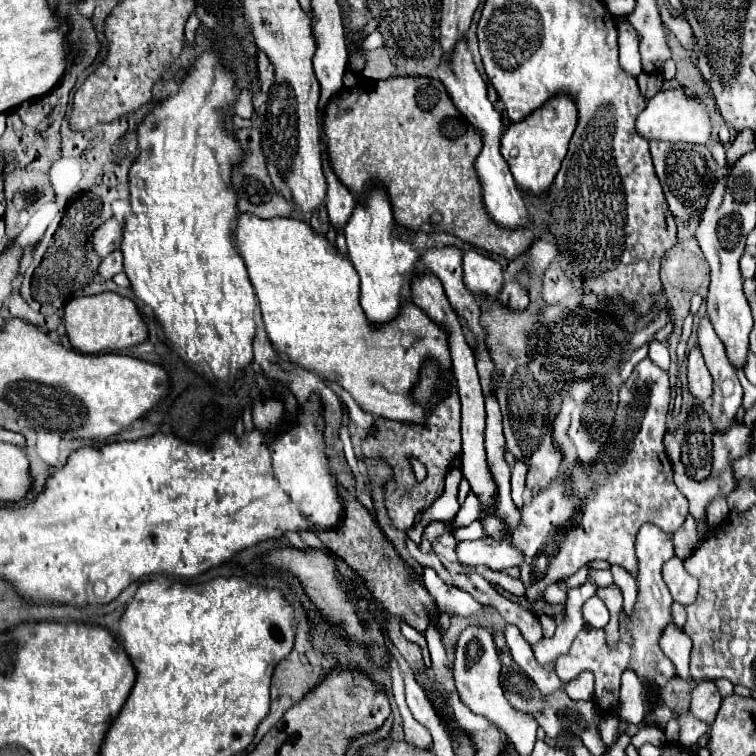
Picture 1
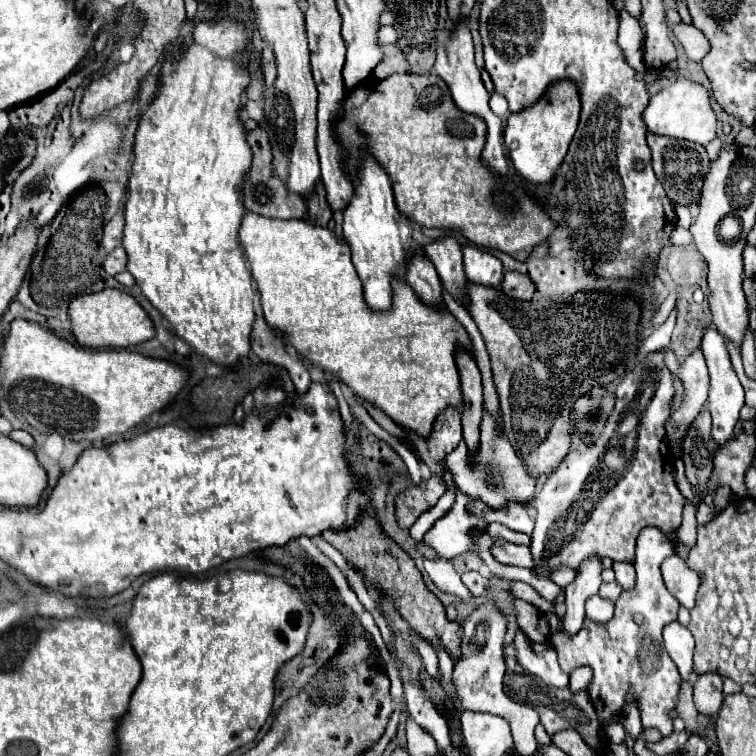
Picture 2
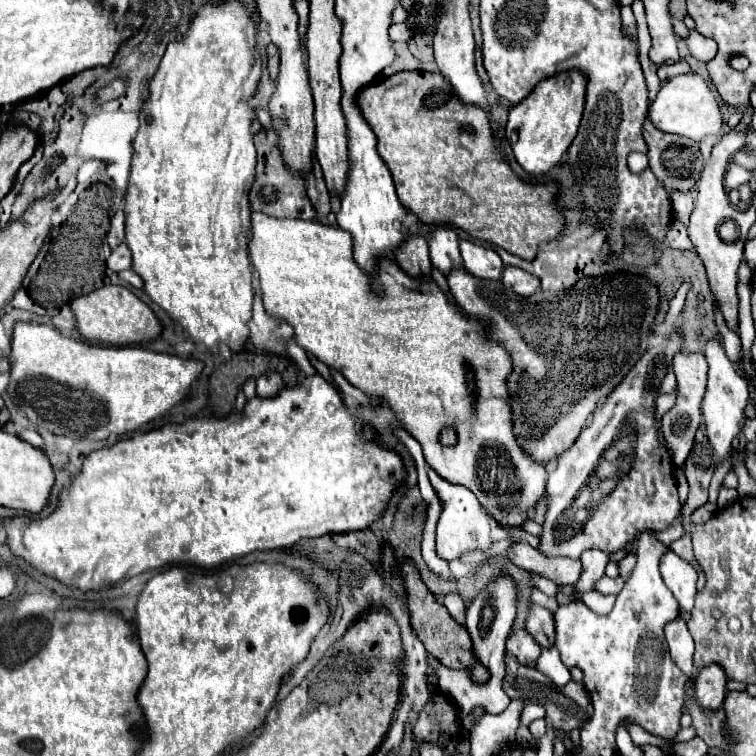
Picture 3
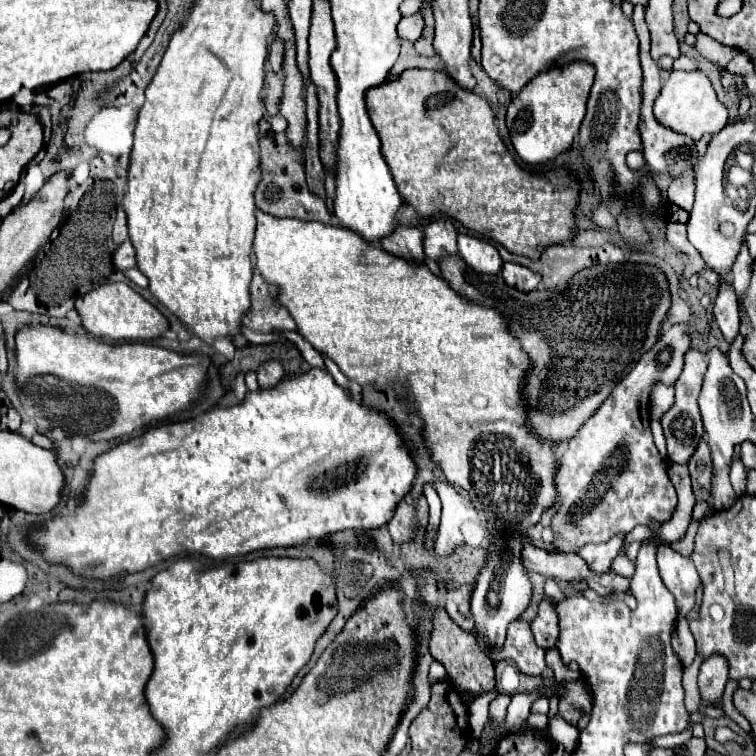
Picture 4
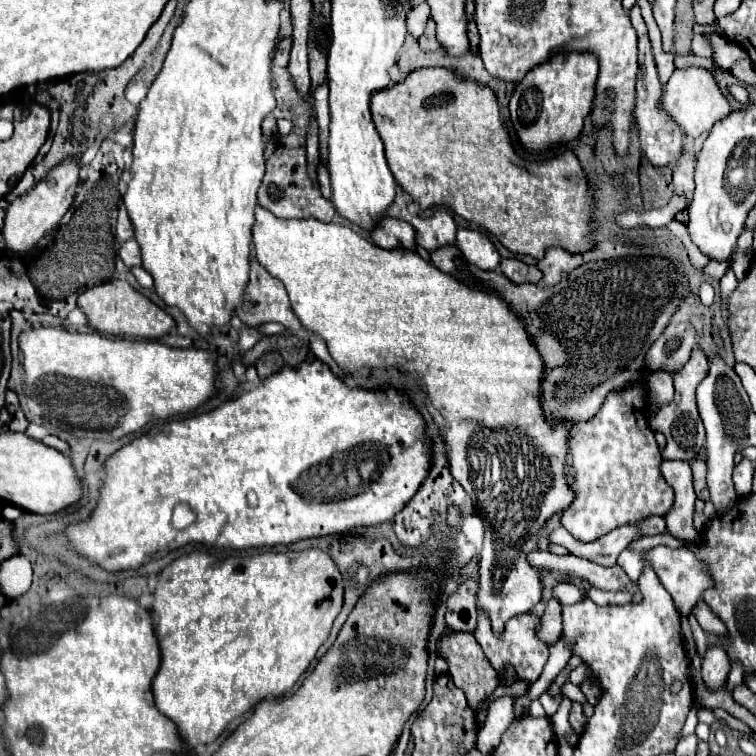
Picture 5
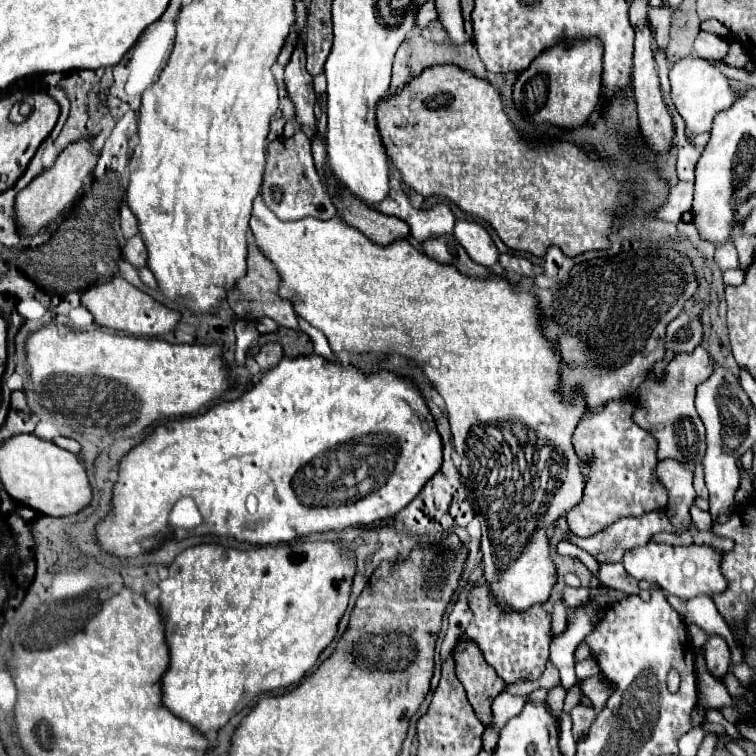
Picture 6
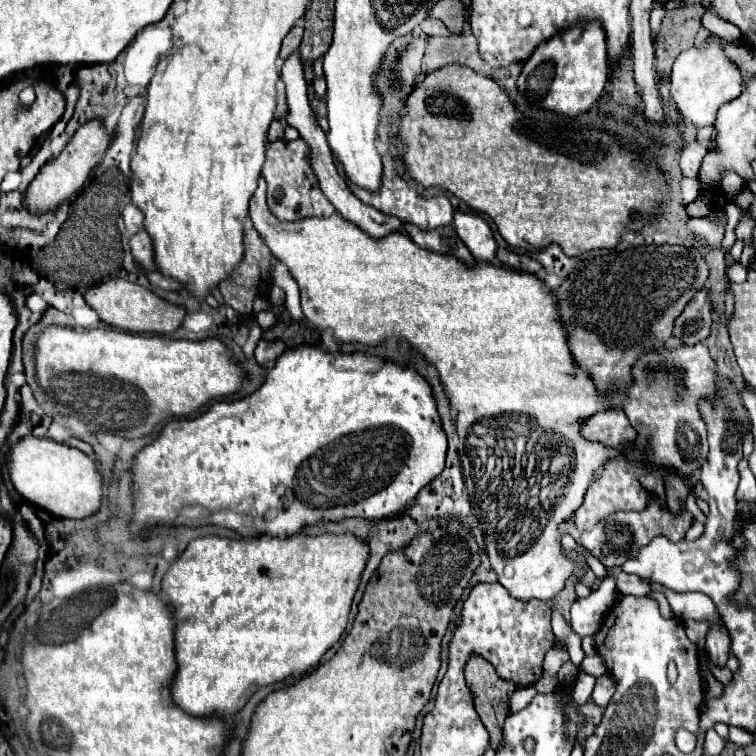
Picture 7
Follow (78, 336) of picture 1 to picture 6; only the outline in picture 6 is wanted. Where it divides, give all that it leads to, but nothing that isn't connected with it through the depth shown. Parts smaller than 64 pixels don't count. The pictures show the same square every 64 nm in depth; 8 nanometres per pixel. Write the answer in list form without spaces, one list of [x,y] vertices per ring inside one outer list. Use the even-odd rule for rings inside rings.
[[[112,278],[110,282],[92,286],[88,292],[84,292],[82,304],[92,312],[94,320],[100,326],[120,330],[132,336],[164,336],[170,330],[174,330],[176,324],[180,322],[180,312],[170,310],[164,304],[156,302],[150,294],[138,290],[124,278]]]

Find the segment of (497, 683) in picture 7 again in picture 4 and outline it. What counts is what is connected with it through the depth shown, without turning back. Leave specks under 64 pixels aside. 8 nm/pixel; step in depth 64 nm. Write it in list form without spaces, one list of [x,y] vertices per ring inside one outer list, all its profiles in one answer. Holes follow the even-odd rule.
[[[444,608],[434,610],[434,632],[430,640],[430,654],[446,666],[446,672],[456,686],[456,690],[470,694],[472,698],[494,690],[494,664],[484,654],[484,650],[478,646],[476,638],[470,632],[464,632],[460,626],[456,626]]]

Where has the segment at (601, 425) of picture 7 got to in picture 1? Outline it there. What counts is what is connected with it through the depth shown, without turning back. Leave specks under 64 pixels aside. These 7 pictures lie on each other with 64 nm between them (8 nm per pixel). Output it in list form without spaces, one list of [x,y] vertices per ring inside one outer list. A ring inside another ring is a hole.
[[[644,358],[636,364],[630,378],[620,386],[620,402],[612,422],[610,438],[600,450],[600,456],[590,464],[576,464],[576,468],[558,476],[544,488],[538,496],[532,496],[530,502],[524,502],[522,522],[512,530],[512,544],[524,552],[524,564],[520,566],[520,580],[526,586],[526,600],[534,602],[542,598],[542,592],[548,584],[558,582],[576,574],[580,568],[590,566],[594,560],[606,560],[626,568],[636,576],[636,554],[634,540],[642,524],[653,523],[666,534],[674,534],[686,520],[688,500],[676,488],[672,480],[672,462],[664,452],[664,434],[666,434],[666,414],[670,404],[670,382],[668,372],[656,366],[650,358]]]

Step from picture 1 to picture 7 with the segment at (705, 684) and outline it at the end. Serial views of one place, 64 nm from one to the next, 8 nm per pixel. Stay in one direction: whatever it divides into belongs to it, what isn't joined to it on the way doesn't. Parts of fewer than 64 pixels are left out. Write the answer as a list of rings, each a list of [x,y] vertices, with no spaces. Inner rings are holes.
[[[712,624],[706,634],[706,652],[714,664],[726,666],[730,654],[730,634],[724,624]]]

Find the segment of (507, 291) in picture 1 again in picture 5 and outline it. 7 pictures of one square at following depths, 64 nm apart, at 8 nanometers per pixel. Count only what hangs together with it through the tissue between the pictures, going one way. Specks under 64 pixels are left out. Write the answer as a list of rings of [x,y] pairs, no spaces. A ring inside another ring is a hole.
[[[502,258],[500,268],[514,282],[534,282],[536,284],[542,278],[542,272],[536,266],[528,266],[518,258]]]

